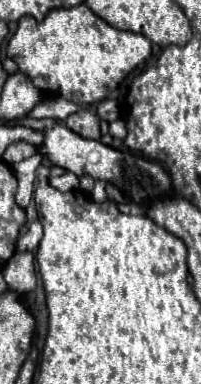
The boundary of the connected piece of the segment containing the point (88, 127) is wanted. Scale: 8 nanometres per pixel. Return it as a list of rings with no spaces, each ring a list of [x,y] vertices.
[[[79,110],[65,120],[65,126],[83,138],[99,140],[99,118],[93,112]]]

